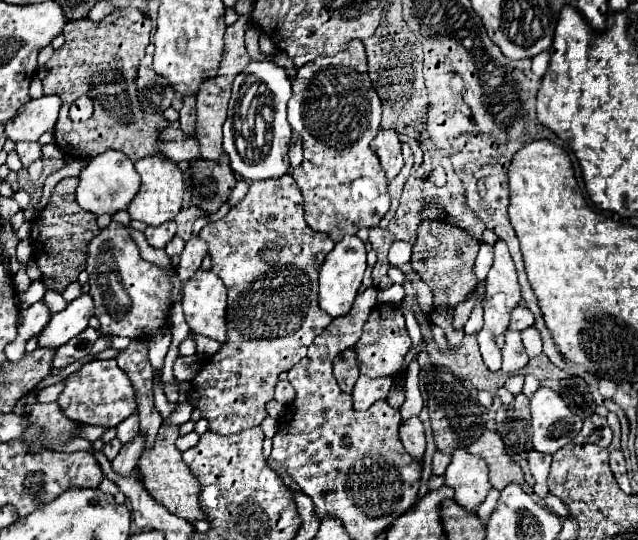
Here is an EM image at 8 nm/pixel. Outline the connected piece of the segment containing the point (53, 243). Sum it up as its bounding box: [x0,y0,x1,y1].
[30,179,100,293]

